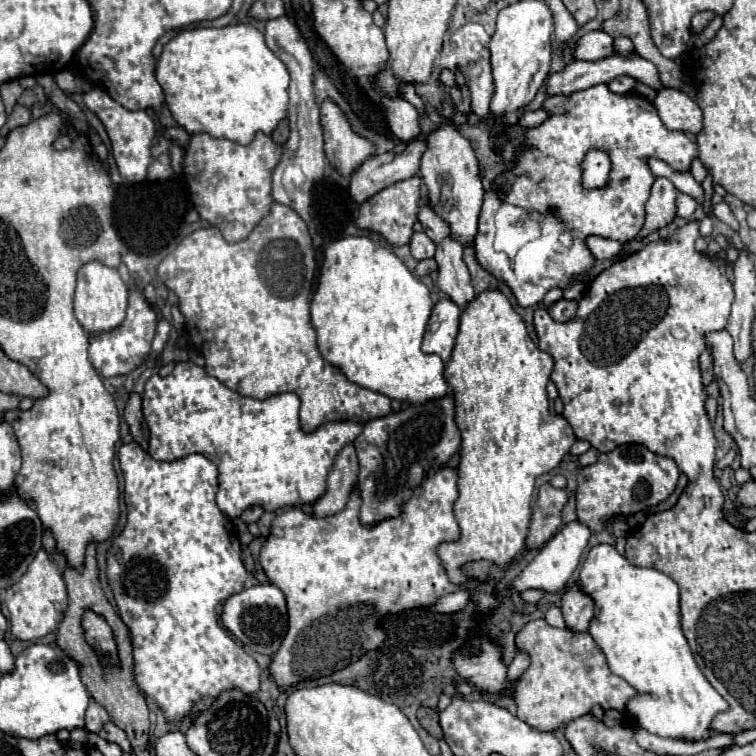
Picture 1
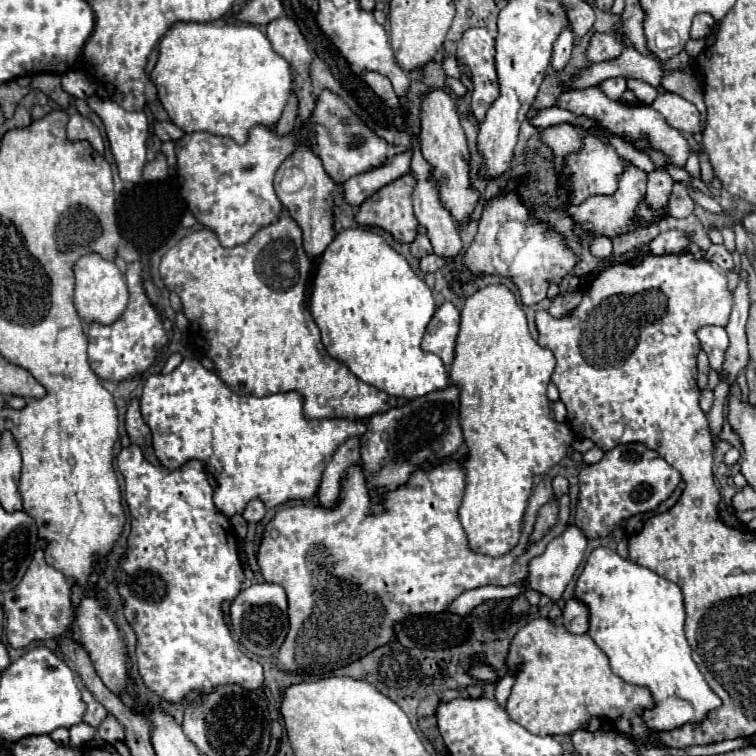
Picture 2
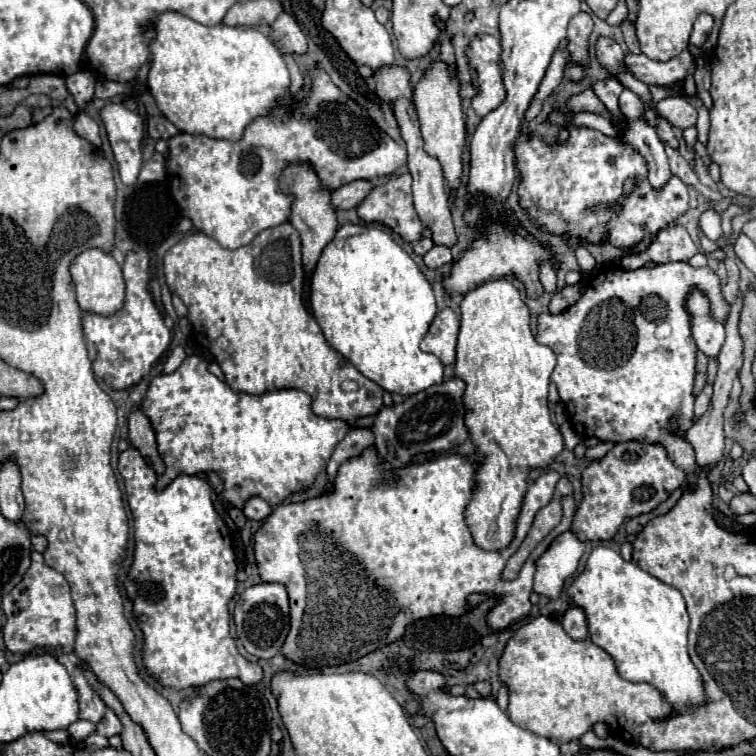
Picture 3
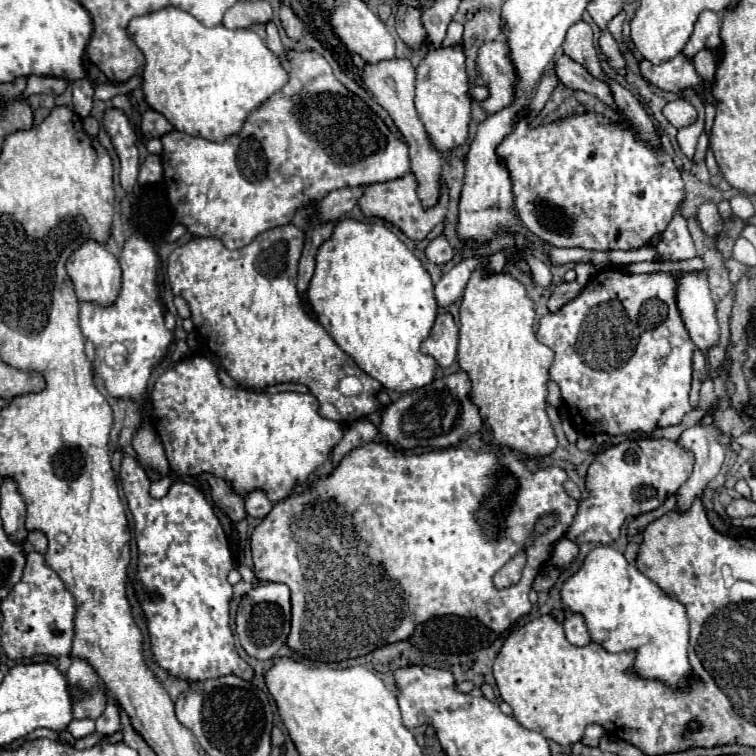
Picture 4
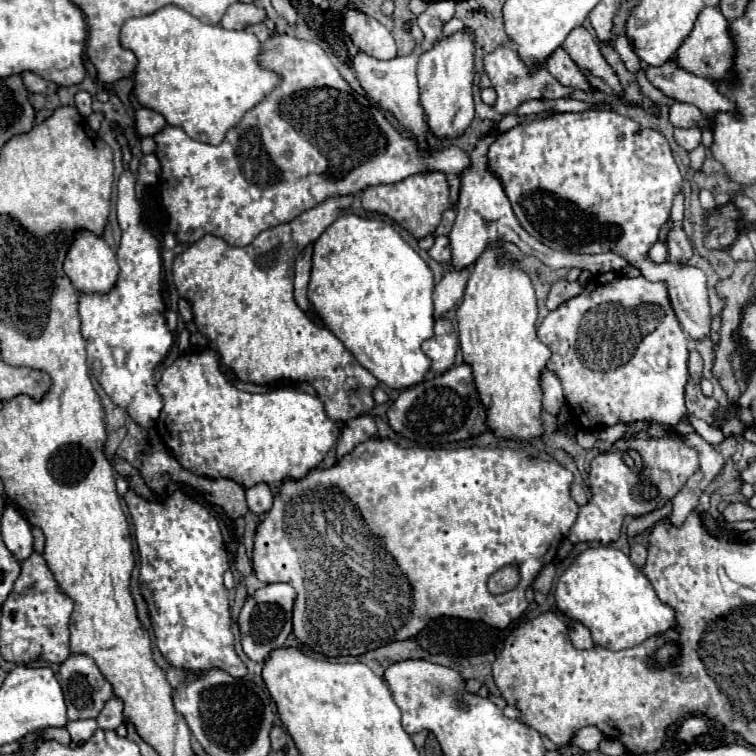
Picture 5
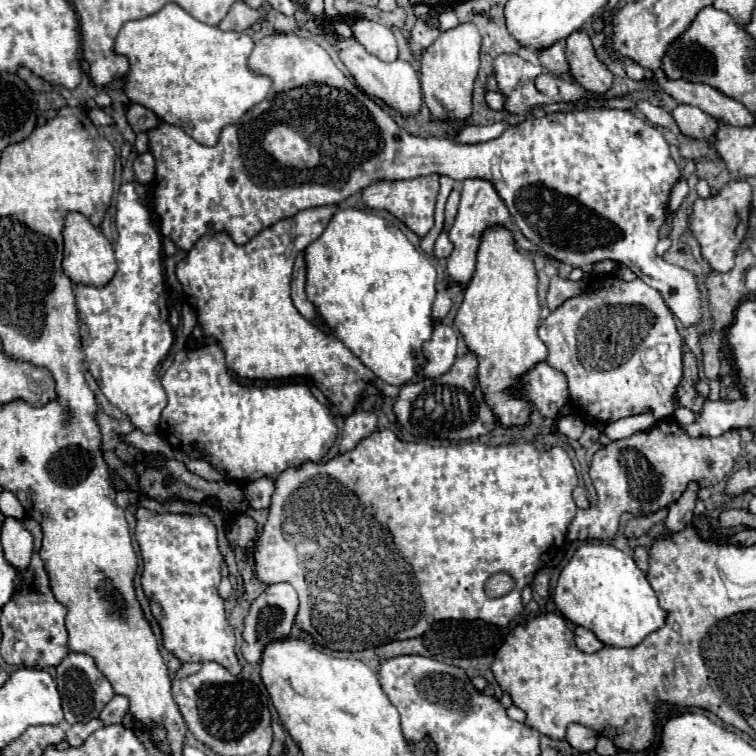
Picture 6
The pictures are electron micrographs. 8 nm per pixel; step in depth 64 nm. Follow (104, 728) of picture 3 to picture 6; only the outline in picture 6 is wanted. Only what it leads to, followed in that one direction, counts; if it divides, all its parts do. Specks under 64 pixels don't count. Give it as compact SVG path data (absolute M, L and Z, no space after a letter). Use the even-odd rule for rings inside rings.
M114 696L104 710L100 712L100 720L110 726L110 724L120 724L124 720L124 716L128 714L128 700L124 696Z

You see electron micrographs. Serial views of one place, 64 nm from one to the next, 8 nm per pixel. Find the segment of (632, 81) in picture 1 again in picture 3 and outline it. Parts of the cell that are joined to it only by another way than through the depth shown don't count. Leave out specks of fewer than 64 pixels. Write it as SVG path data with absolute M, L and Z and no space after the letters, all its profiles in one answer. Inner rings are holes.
M606 78L606 80L596 82L592 88L594 88L596 96L606 104L606 108L616 116L616 120L624 120L622 114L620 114L620 108L618 108L618 96L624 90L624 86L620 84L620 80Z

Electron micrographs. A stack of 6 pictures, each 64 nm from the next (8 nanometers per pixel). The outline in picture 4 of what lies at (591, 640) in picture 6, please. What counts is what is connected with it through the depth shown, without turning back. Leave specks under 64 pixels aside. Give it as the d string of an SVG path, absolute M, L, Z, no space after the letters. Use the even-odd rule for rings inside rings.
M568 614L568 618L564 620L564 632L566 632L568 642L572 642L576 646L590 644L590 634L588 634L584 616L580 616L580 614Z

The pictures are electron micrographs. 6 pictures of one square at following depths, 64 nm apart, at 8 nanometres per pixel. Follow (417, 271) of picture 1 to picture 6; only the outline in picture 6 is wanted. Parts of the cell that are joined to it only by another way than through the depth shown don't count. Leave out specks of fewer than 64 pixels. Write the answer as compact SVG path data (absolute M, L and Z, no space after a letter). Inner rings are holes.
M442 232L440 236L438 236L438 240L436 240L436 246L434 246L434 256L436 258L448 258L450 256L450 252L452 252L452 242L448 240L448 234L446 232Z

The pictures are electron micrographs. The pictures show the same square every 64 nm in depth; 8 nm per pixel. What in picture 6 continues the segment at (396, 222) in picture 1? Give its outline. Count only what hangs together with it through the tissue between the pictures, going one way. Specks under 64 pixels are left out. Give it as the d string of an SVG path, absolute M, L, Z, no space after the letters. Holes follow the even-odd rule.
M430 174L430 176L410 180L378 182L378 184L372 184L372 186L362 190L362 200L364 200L366 208L388 210L400 222L404 222L414 234L418 234L422 238L434 226L434 206L436 206L436 196L438 196L438 190L440 190L440 182L438 180L440 180L438 174Z

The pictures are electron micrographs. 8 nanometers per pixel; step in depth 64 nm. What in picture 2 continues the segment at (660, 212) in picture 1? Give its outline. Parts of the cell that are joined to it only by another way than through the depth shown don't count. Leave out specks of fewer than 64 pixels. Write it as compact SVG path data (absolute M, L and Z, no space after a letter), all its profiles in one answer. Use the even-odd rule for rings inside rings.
M654 170L654 172L650 172L648 174L646 204L652 210L656 210L656 212L664 212L664 208L668 206L668 200L670 200L672 184L674 184L674 180L670 178L670 174L666 170Z

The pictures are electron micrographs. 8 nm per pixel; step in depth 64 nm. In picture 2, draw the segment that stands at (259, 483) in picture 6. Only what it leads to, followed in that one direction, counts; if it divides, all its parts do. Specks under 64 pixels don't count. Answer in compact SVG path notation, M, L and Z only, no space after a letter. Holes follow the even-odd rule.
M252 500L248 506L246 506L246 510L244 510L244 520L246 522L260 522L262 518L264 518L264 514L266 514L266 508L264 508L264 504L260 502L260 500Z

